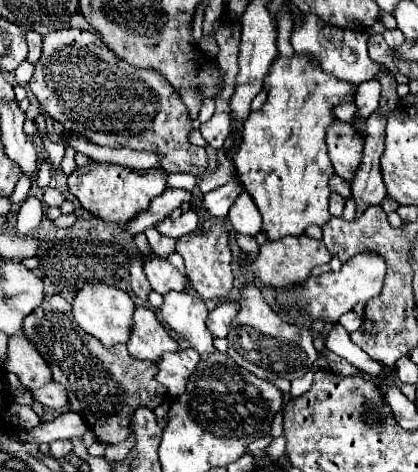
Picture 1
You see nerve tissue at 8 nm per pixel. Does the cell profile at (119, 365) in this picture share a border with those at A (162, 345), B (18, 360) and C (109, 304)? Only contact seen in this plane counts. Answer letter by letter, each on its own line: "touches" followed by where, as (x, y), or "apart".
A: touches (137, 358)
B: touches (38, 352)
C: touches (90, 334)

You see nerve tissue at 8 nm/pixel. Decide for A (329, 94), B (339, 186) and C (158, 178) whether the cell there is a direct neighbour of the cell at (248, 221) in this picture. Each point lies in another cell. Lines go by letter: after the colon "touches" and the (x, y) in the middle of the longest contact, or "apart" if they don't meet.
A: touches (255, 206)
B: apart
C: apart

